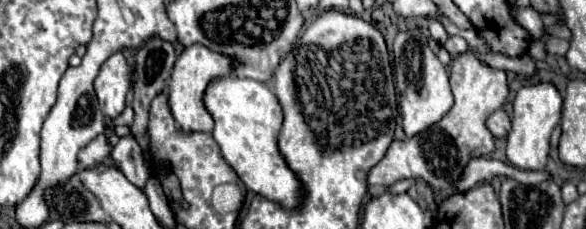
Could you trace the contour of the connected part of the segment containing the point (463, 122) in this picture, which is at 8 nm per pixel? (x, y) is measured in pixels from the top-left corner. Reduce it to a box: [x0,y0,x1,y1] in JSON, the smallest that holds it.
[367,51,509,205]

